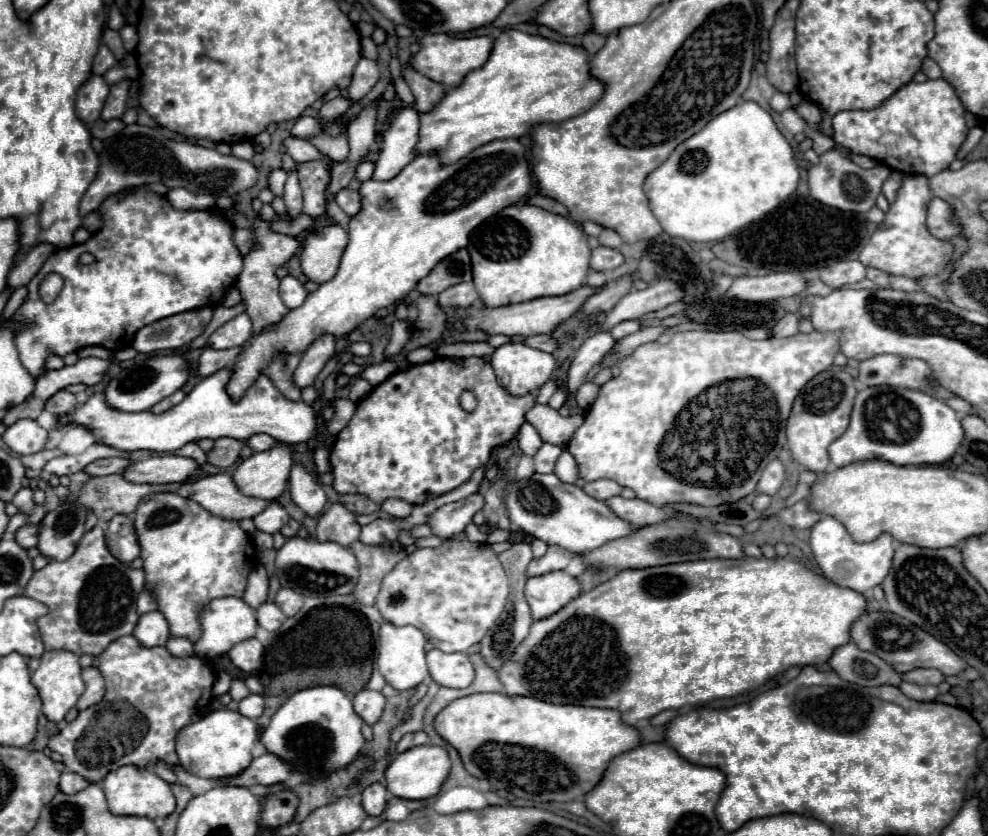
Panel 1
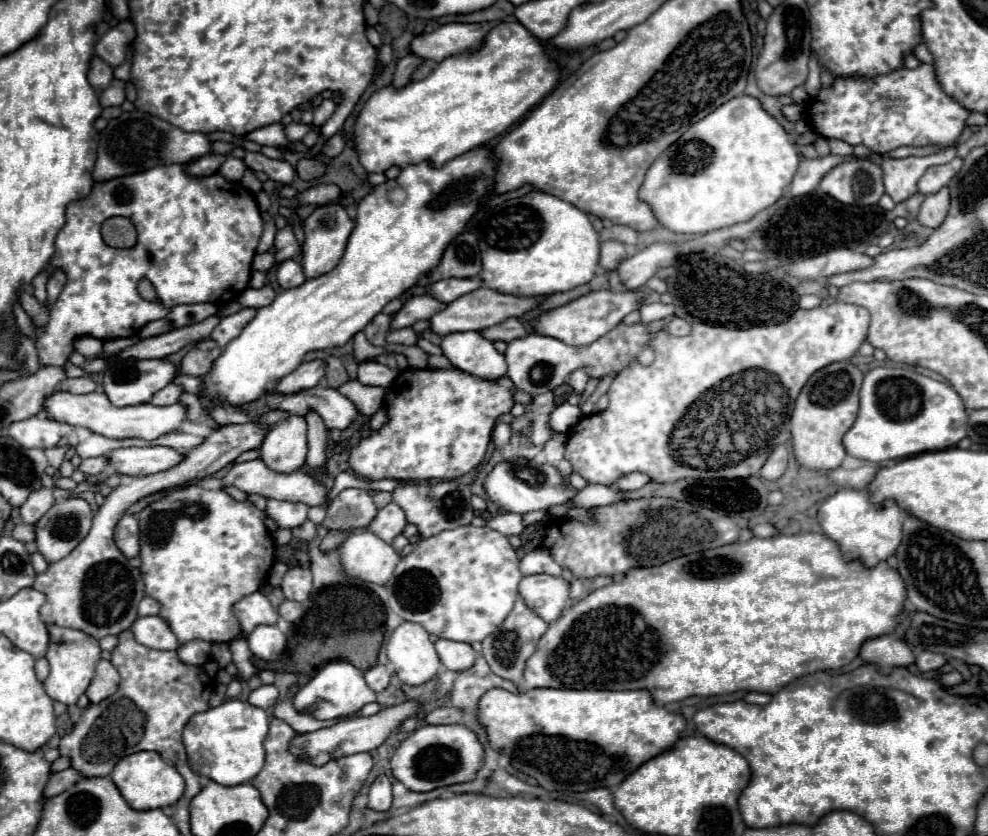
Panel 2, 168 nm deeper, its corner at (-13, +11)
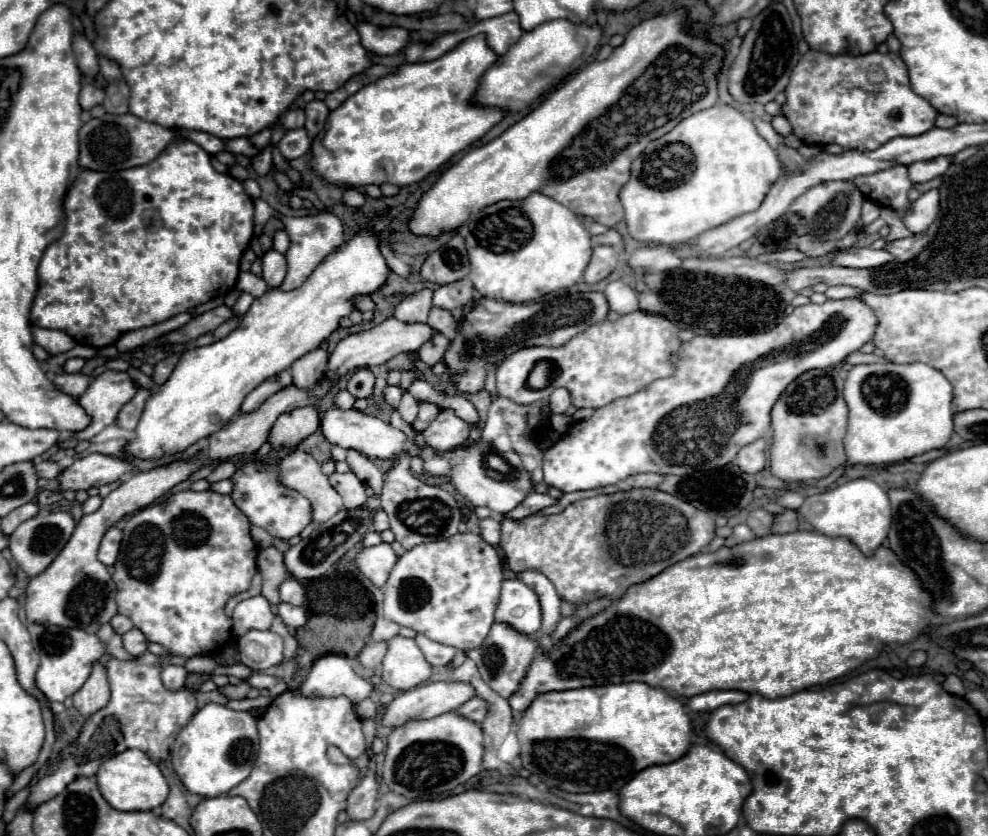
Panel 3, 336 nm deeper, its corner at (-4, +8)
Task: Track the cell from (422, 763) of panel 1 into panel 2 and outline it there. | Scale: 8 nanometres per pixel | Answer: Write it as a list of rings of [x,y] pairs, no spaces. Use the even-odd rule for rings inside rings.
[[[421,724],[401,742],[391,758],[393,776],[413,792],[429,792],[441,786],[469,782],[477,776],[485,760],[477,734],[463,724]]]

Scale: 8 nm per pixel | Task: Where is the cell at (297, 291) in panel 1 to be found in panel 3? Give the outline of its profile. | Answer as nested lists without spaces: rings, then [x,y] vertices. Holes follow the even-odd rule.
[[[270,249],[262,257],[262,277],[268,287],[280,287],[286,277],[286,259],[282,253]]]

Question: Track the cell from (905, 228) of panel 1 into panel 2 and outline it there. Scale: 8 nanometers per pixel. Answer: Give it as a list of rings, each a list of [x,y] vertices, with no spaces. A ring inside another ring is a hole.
[[[953,158],[947,164],[941,166],[931,166],[919,180],[919,192],[921,194],[933,194],[937,190],[941,190],[943,186],[949,184],[949,180],[961,170],[963,160],[961,158]]]

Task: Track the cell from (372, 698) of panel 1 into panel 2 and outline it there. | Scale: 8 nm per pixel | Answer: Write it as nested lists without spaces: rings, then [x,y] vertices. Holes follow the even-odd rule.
[[[375,664],[375,666],[371,666],[369,670],[365,670],[365,680],[367,680],[367,684],[369,684],[375,692],[385,690],[387,684],[389,684],[389,678],[391,678],[391,674],[389,674],[389,670],[387,670],[385,664]]]

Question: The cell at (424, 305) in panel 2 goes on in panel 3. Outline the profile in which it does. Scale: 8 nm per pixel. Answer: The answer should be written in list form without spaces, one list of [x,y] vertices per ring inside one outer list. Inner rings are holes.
[[[462,279],[460,283],[450,283],[444,287],[438,287],[434,291],[434,307],[440,309],[460,309],[462,305],[466,305],[470,299],[474,297],[474,287],[468,279]]]

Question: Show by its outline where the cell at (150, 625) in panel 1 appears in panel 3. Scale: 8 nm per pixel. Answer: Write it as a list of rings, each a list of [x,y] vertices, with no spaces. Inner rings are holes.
[[[130,629],[122,635],[122,643],[124,643],[124,649],[130,653],[130,655],[142,655],[148,647],[148,639],[146,635],[140,631],[140,629]]]

